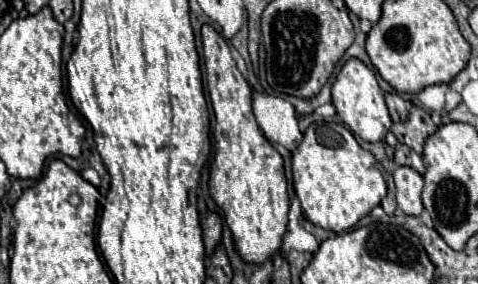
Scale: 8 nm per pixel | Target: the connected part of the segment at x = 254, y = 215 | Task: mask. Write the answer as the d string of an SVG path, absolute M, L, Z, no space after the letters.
M210 24L202 26L202 50L208 76L208 92L216 114L214 162L210 166L210 196L224 210L236 250L246 262L262 264L280 252L288 222L288 192L282 156L266 142L250 106L250 86L240 74L226 38Z

